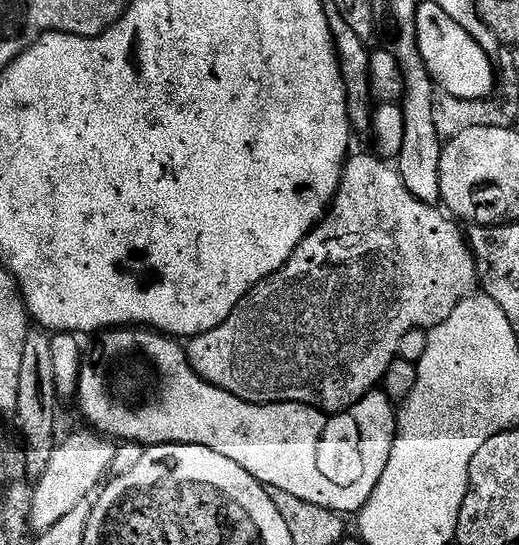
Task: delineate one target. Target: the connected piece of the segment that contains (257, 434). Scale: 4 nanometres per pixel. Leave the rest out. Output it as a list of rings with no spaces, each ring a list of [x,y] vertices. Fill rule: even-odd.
[[[121,327],[119,329],[109,329],[103,334],[99,336],[95,340],[96,348],[91,348],[90,357],[85,358],[84,362],[80,365],[80,390],[78,392],[78,400],[80,399],[80,411],[84,414],[84,419],[89,428],[93,432],[99,433],[109,440],[119,441],[124,445],[137,445],[136,443],[141,443],[141,448],[147,449],[149,447],[157,447],[158,445],[162,445],[163,443],[189,443],[190,445],[202,445],[206,449],[214,449],[214,453],[222,453],[222,457],[230,457],[230,461],[234,461],[237,465],[242,465],[242,469],[246,469],[246,473],[250,473],[250,477],[254,477],[258,480],[259,483],[263,483],[265,487],[269,489],[282,489],[282,493],[291,493],[293,497],[302,497],[302,501],[310,501],[310,505],[322,505],[322,509],[330,509],[331,511],[335,511],[345,517],[351,516],[350,513],[358,513],[365,505],[366,501],[370,501],[370,497],[374,493],[374,489],[378,485],[378,481],[382,481],[382,473],[386,473],[386,465],[390,461],[390,449],[394,445],[394,437],[396,436],[396,429],[398,426],[398,415],[394,410],[393,403],[390,402],[389,399],[384,395],[383,390],[376,389],[371,393],[364,396],[364,398],[354,404],[348,411],[341,411],[339,415],[333,415],[331,417],[324,414],[322,411],[316,410],[314,407],[307,407],[306,405],[298,405],[297,403],[244,403],[238,397],[234,397],[230,393],[226,393],[222,390],[221,387],[215,387],[214,385],[210,385],[205,381],[205,379],[200,378],[200,374],[195,371],[191,365],[188,364],[188,352],[185,350],[183,346],[180,347],[175,338],[169,337],[167,335],[161,335],[158,331],[153,331],[151,329],[137,329],[135,327]]]

